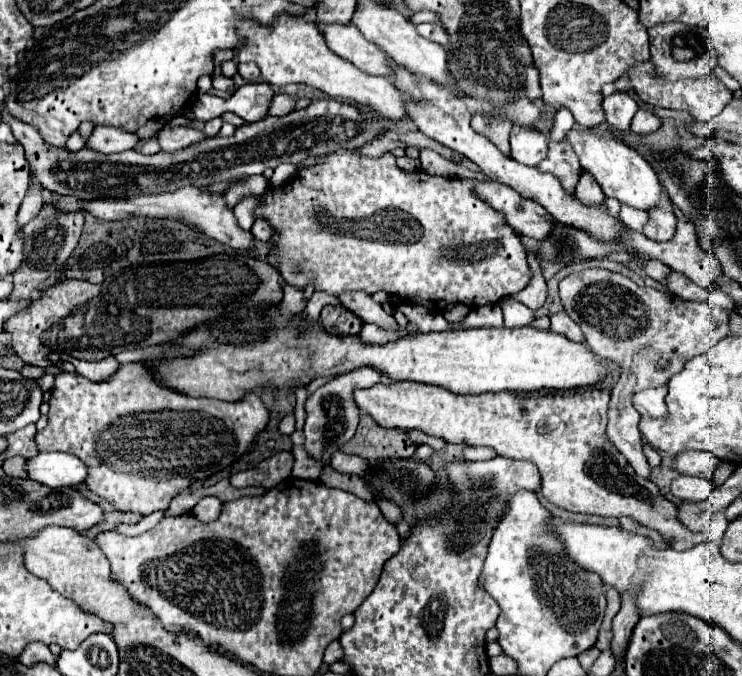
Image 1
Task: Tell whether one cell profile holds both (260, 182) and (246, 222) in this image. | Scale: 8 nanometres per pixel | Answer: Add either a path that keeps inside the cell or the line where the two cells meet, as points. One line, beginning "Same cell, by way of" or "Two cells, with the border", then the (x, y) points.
Two cells, with the border (233, 209), (234, 206), (238, 203), (238, 200), (241, 200), (244, 196), (254, 195), (259, 197)

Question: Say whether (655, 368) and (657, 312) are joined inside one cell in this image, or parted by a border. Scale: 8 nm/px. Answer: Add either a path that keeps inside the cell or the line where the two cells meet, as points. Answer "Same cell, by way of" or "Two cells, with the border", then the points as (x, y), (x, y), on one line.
Same cell, by way of (662, 339)

